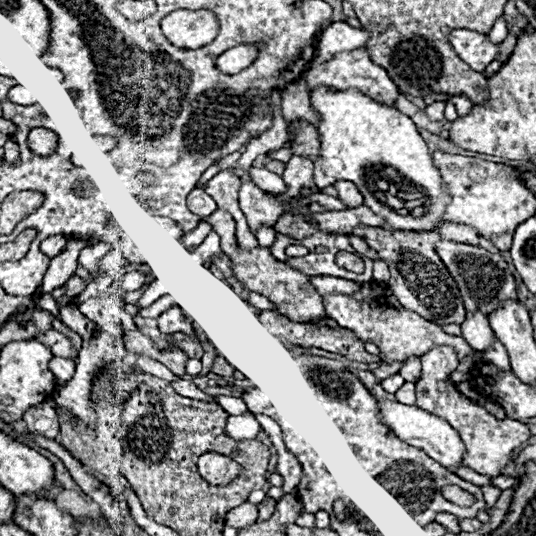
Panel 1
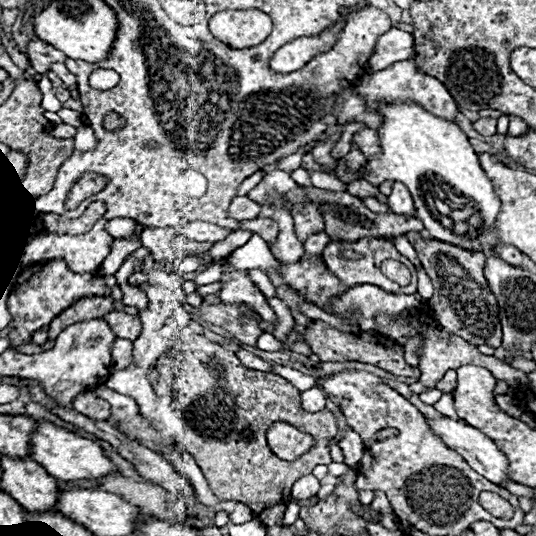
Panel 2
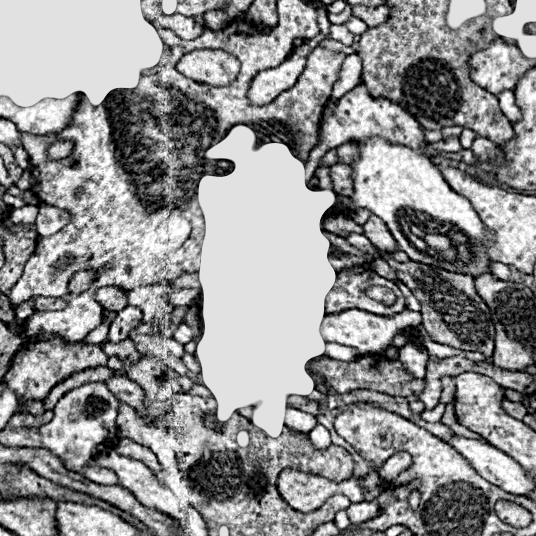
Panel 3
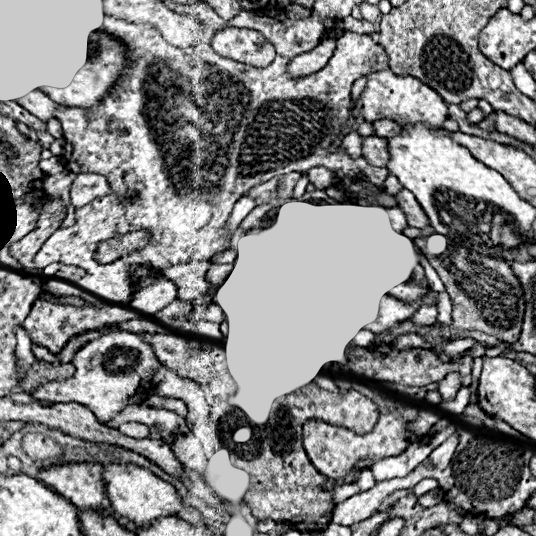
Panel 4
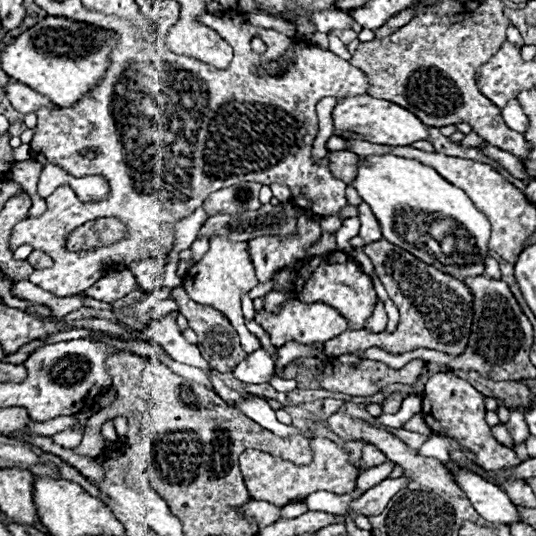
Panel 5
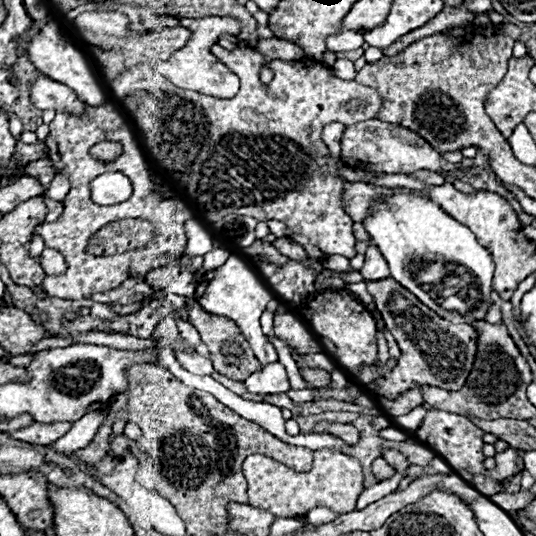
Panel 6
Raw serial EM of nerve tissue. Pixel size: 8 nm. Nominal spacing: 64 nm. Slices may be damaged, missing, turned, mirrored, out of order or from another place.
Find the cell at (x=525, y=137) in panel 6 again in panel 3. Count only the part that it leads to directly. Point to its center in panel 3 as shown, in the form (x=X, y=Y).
(x=508, y=103)

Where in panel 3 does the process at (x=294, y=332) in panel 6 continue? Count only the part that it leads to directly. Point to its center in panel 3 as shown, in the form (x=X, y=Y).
(x=369, y=333)

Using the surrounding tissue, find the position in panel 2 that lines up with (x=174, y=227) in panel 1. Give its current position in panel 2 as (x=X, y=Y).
(x=215, y=232)

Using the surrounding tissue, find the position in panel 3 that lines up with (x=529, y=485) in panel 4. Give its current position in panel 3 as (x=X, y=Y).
(x=496, y=530)

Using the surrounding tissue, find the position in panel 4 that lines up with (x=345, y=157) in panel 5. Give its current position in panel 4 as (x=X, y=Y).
(x=382, y=142)

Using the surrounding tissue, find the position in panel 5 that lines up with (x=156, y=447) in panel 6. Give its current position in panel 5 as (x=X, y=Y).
(x=150, y=442)

